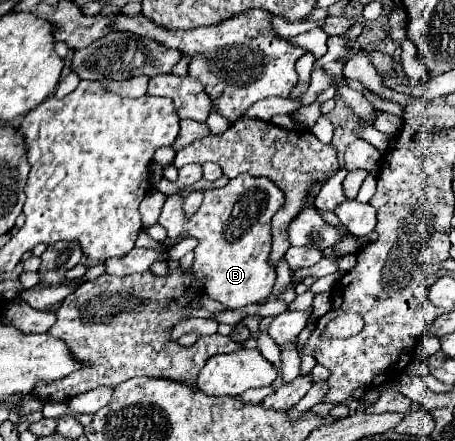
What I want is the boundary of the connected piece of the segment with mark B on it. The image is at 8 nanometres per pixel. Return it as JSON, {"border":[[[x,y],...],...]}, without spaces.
{"border":[[[239,175],[221,189],[205,191],[203,205],[191,219],[183,217],[183,199],[179,195],[167,197],[159,225],[165,227],[167,237],[189,233],[189,237],[199,241],[195,247],[193,271],[205,277],[205,293],[229,309],[241,309],[267,299],[275,285],[275,267],[269,265],[271,219],[283,203],[283,191],[267,177]]]}

